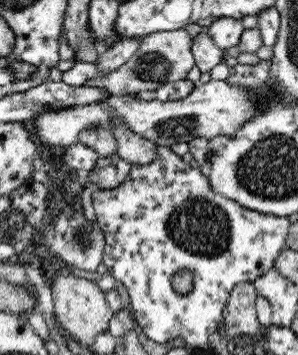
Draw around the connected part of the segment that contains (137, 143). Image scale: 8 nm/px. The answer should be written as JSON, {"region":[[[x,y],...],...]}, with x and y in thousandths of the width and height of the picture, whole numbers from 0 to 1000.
{"region":[[[383,341],[379,380],[389,386],[396,451],[440,465],[503,465],[530,448],[527,408],[446,375],[413,341]]]}

